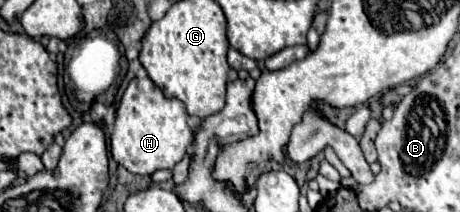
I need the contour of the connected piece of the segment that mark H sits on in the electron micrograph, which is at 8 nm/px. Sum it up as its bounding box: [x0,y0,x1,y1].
[110,79,194,175]

